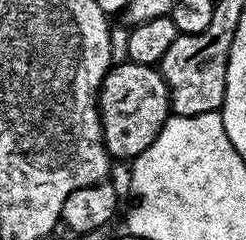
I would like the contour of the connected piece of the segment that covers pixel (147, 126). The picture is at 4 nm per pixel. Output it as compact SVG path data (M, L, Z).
M129 62L115 63L102 79L102 87L98 89L98 112L102 115L102 137L106 143L106 151L111 157L118 156L125 162L133 161L160 134L167 116L171 115L170 89L166 87L166 80L157 67L149 64L131 64Z

